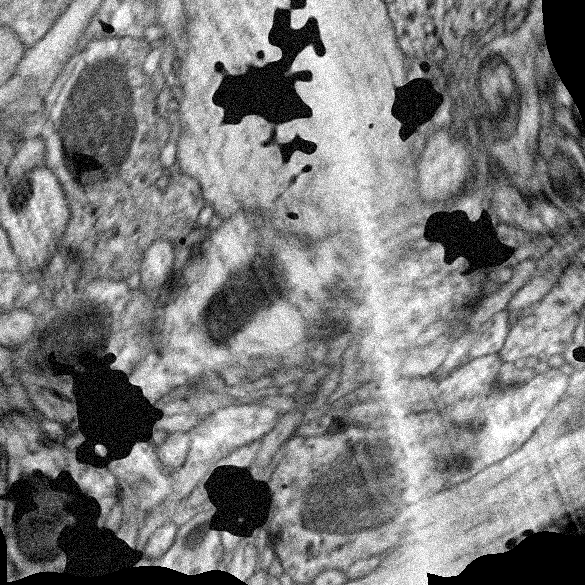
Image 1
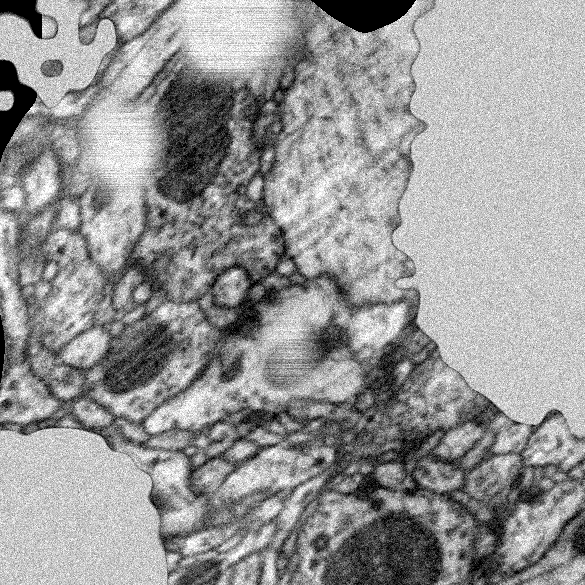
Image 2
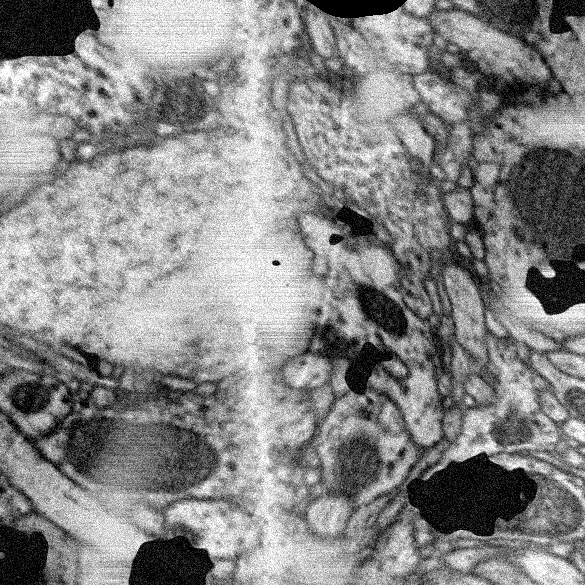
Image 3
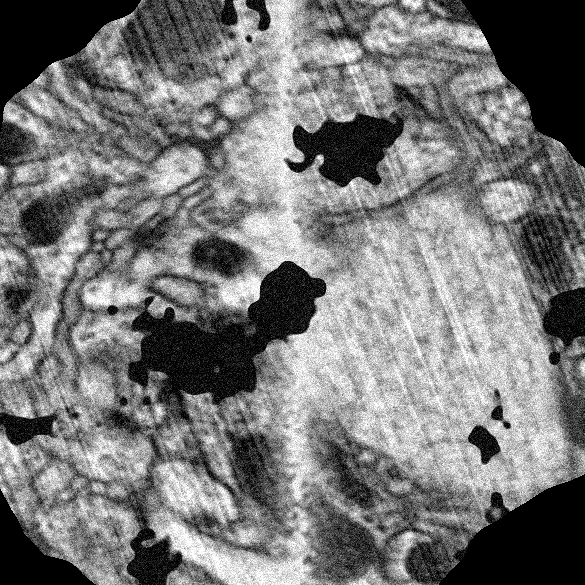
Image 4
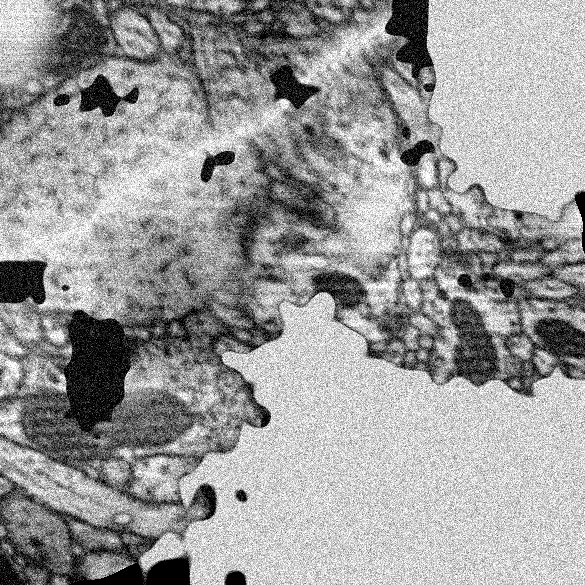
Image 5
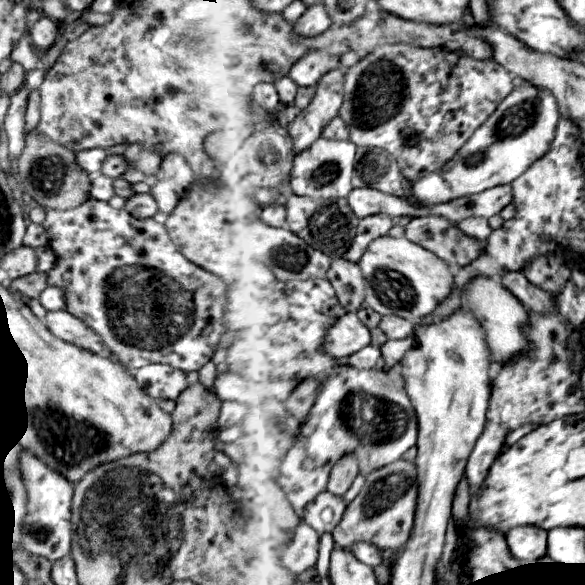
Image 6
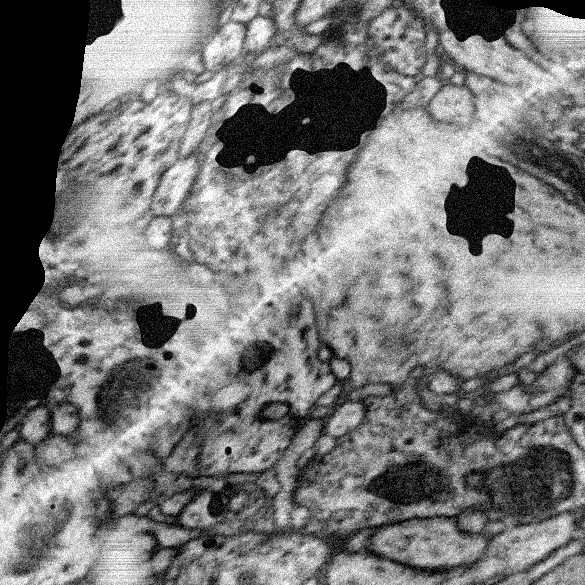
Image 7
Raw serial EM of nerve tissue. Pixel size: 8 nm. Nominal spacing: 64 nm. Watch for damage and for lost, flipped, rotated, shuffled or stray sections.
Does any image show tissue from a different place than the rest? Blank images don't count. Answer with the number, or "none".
6

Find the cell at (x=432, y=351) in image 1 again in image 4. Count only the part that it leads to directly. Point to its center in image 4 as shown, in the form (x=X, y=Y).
(x=325, y=93)

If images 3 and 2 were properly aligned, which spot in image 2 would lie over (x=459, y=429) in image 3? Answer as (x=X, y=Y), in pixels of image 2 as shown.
(x=165, y=448)

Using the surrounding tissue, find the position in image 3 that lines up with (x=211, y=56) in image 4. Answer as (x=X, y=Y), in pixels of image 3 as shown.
(x=512, y=193)

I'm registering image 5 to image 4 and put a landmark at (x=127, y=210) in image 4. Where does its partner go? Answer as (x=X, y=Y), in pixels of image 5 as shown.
(x=425, y=312)

